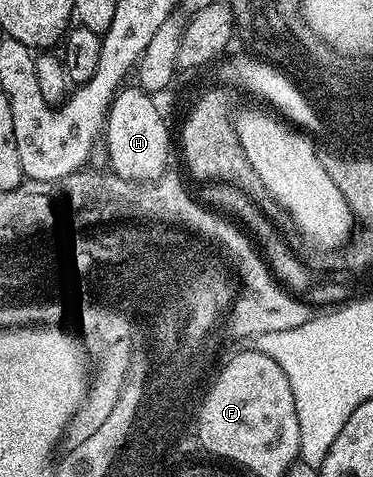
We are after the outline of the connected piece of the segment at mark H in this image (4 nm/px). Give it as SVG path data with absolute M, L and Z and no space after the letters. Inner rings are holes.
M121 87L109 102L103 143L109 152L108 168L117 176L133 181L156 181L170 168L169 129L152 96L140 87Z

